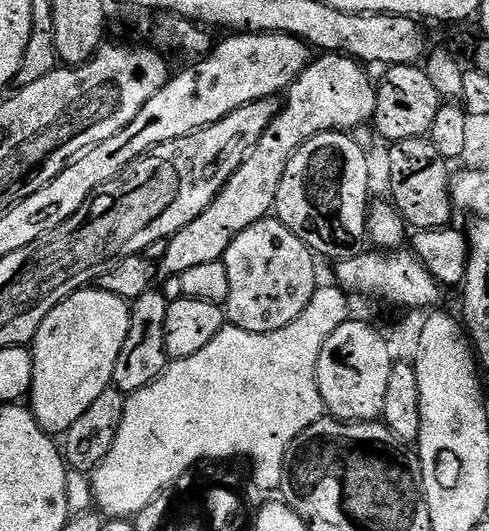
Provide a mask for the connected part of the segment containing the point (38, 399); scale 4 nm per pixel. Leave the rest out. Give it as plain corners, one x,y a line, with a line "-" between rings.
86,287
63,299
51,311
51,315
43,319
36,337
31,342
35,375
27,401
31,406
33,418
46,433
65,434
71,423
75,423
75,419
79,419
79,415
83,415
83,411
87,411
87,407
91,407
91,403
95,403
95,399
99,399
99,395
103,395
103,391
113,385
115,359
119,359
123,343
127,343
130,312
130,302
119,295
111,295
100,287

